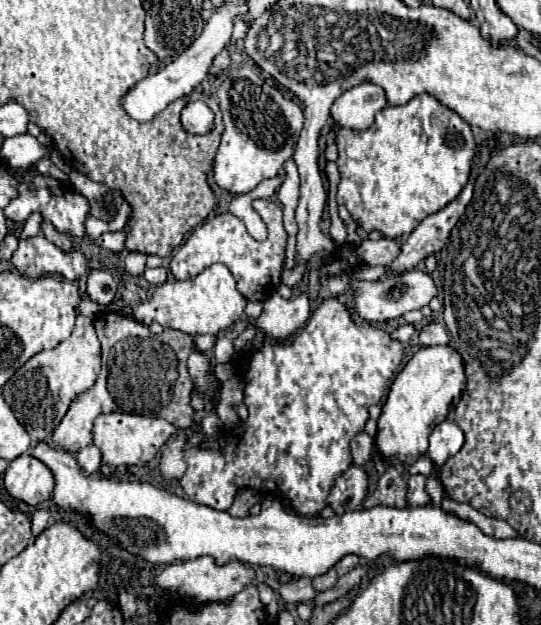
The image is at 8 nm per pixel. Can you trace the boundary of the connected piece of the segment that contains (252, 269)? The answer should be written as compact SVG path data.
M257 198L257 200L253 200L253 208L261 216L261 220L265 222L267 232L269 232L269 236L263 242L255 242L249 236L245 224L237 216L233 216L229 212L217 214L211 220L203 222L203 226L197 226L193 230L193 234L185 240L185 244L175 252L175 256L171 260L173 276L177 280L187 280L187 278L193 278L199 272L203 272L213 262L221 262L231 270L231 274L237 280L239 292L247 300L265 300L271 294L275 294L281 284L285 246L287 246L287 232L283 228L281 206L273 200Z

